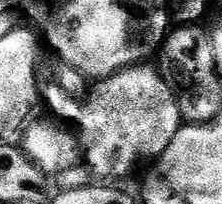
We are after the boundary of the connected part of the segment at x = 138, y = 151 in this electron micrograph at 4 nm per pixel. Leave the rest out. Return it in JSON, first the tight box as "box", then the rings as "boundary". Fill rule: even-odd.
{"box":[76,64,184,179],"boundary":[[[150,64],[130,66],[126,70],[119,70],[111,78],[101,79],[98,86],[87,93],[82,104],[82,115],[76,123],[77,133],[80,135],[80,150],[84,155],[85,165],[91,175],[99,174],[99,179],[126,178],[134,174],[142,165],[153,164],[158,157],[172,144],[172,136],[184,124],[184,119],[176,96],[170,91],[170,85],[162,79],[161,73],[154,70]]]}

